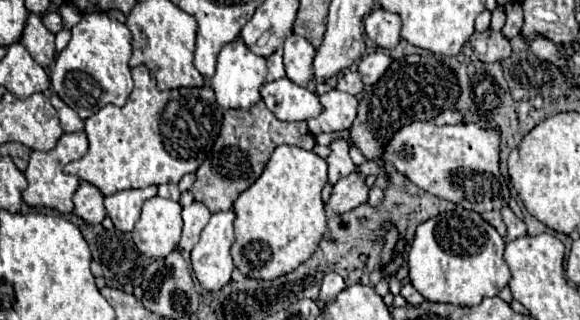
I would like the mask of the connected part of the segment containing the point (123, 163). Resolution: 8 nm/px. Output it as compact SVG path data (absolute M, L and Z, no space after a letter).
M138 65L132 69L134 89L124 107L106 105L94 117L86 119L86 135L90 141L88 153L72 161L64 167L66 173L96 185L102 195L112 195L122 189L140 189L148 185L162 185L162 183L178 183L186 173L196 173L202 161L208 157L214 141L220 135L224 107L216 101L214 91L210 85L202 87L180 87L160 91L154 81L154 73L146 65Z

